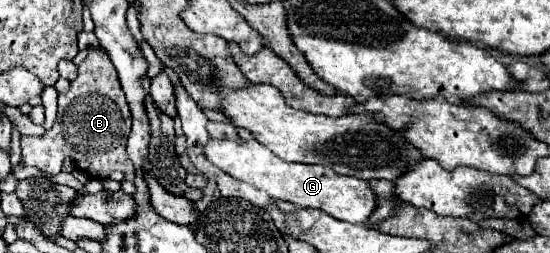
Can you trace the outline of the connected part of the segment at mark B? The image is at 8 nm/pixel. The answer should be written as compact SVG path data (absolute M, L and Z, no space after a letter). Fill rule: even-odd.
M93 48L93 50L89 50L89 56L85 58L85 62L81 62L79 76L71 82L69 92L59 96L59 112L57 112L57 120L55 120L53 128L49 132L45 132L45 136L39 136L39 138L21 136L21 162L25 166L39 168L47 176L53 176L53 174L59 174L63 160L67 156L71 156L79 170L83 170L95 178L103 178L115 170L121 170L125 176L133 176L133 164L125 152L129 132L131 132L131 112L129 112L129 104L125 100L125 94L121 90L115 66L103 48Z

